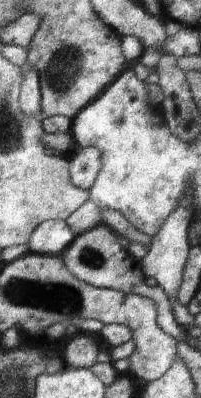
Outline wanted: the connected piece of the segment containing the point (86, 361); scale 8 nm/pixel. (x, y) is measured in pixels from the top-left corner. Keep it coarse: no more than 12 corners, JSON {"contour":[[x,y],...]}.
{"contour":[[77,332],[61,356],[65,366],[90,369],[100,352],[94,334]]}

